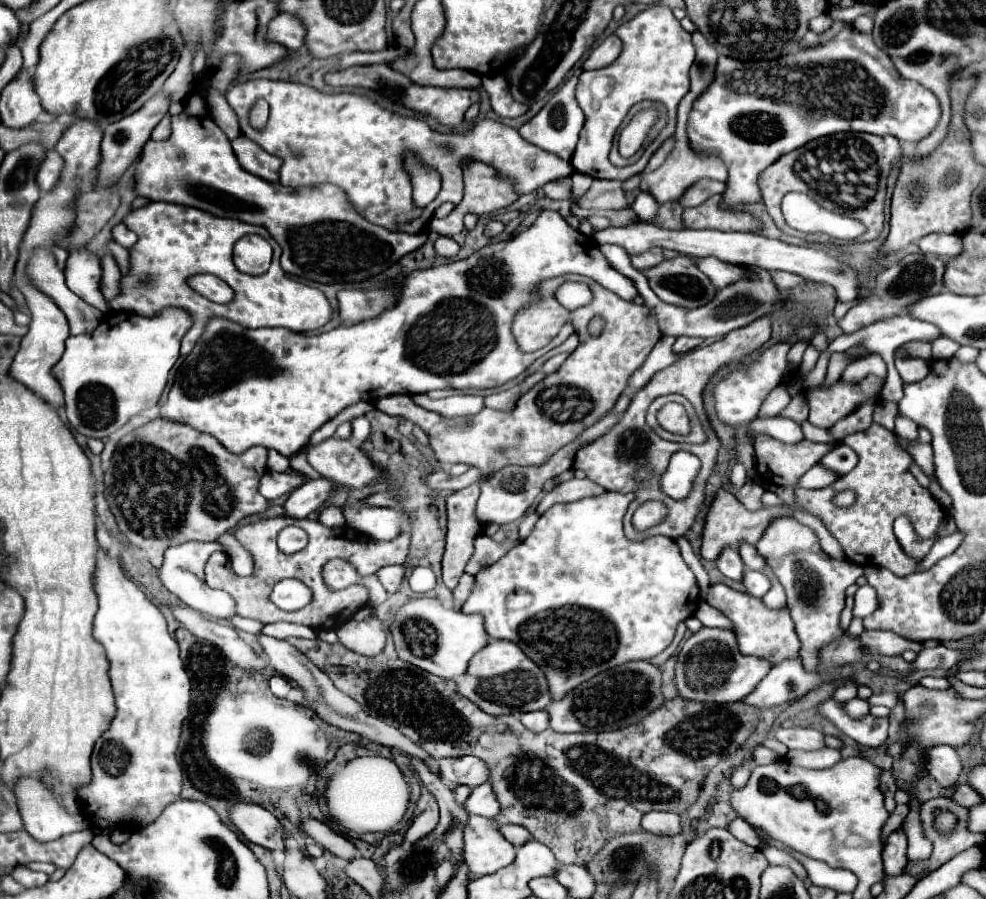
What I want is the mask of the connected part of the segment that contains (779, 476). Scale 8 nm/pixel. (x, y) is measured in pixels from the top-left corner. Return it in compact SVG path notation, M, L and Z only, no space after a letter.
M758 434L754 438L756 470L760 478L768 478L778 486L796 486L798 476L818 464L828 452L828 444L814 444L802 440L798 444L784 444L772 436Z

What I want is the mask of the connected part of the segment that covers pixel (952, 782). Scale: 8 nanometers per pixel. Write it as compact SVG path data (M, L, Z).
M934 746L926 752L926 770L934 776L940 786L954 788L962 772L962 762L954 748Z

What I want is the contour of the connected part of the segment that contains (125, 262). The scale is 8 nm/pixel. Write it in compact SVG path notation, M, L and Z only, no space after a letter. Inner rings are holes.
M110 242L108 248L112 250L112 256L114 256L116 264L120 266L122 274L128 274L128 272L130 272L130 254L128 254L128 250L122 248L122 246L118 246L116 242Z

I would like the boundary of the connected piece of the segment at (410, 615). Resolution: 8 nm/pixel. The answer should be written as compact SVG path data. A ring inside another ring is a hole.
M416 598L404 604L392 620L390 634L402 660L448 680L464 676L470 658L488 644L484 618L480 614L464 614L460 610L446 608L438 598Z

